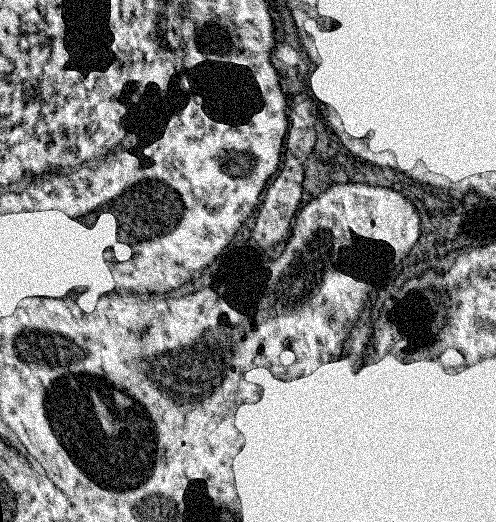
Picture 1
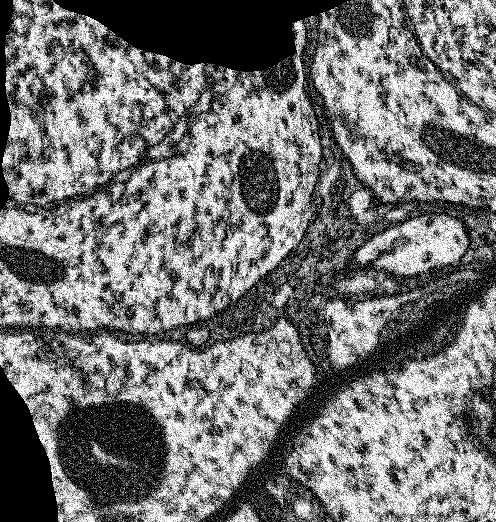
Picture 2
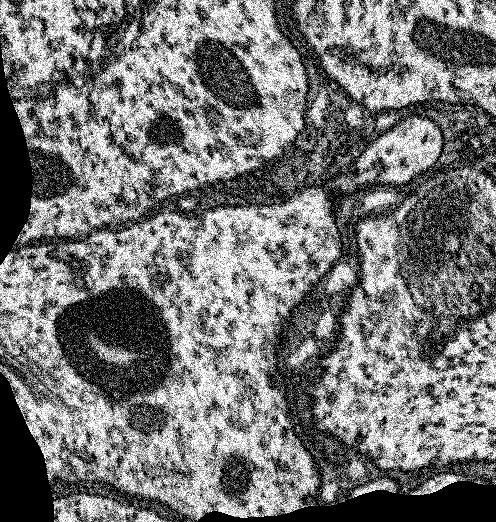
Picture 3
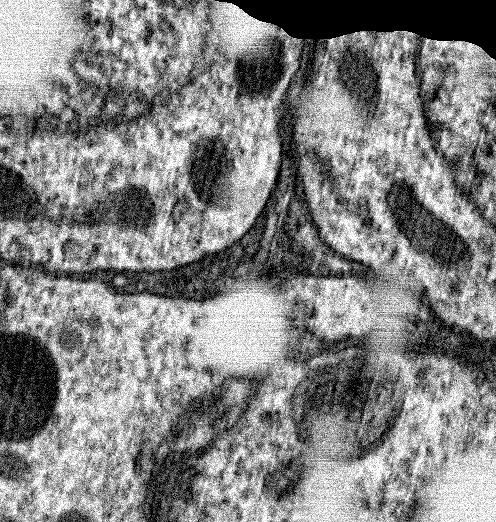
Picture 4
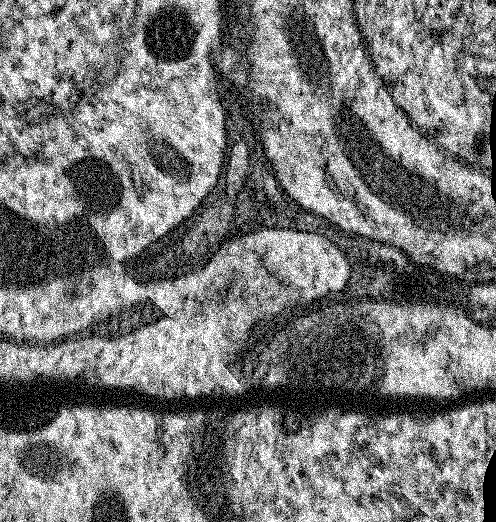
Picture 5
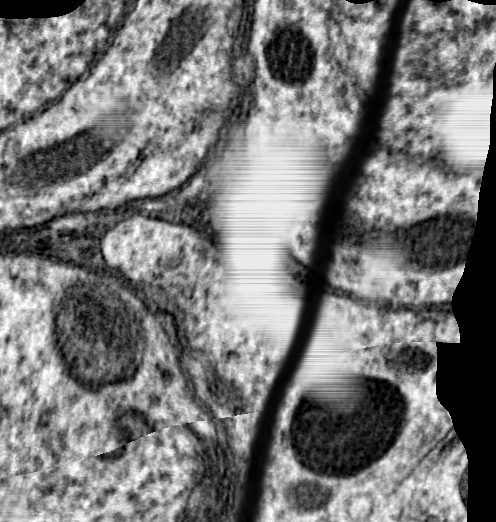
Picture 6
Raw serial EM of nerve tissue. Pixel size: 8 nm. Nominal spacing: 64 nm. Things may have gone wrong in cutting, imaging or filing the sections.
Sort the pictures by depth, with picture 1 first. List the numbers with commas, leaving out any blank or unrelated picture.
1, 5, 6, 4, 3, 2

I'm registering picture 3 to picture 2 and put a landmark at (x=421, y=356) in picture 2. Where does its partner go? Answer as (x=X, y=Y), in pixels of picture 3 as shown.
(x=474, y=317)

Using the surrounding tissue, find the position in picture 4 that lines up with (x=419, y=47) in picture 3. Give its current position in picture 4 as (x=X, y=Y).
(x=389, y=212)

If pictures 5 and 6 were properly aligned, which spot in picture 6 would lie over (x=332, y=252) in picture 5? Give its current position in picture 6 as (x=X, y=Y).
(x=121, y=233)

